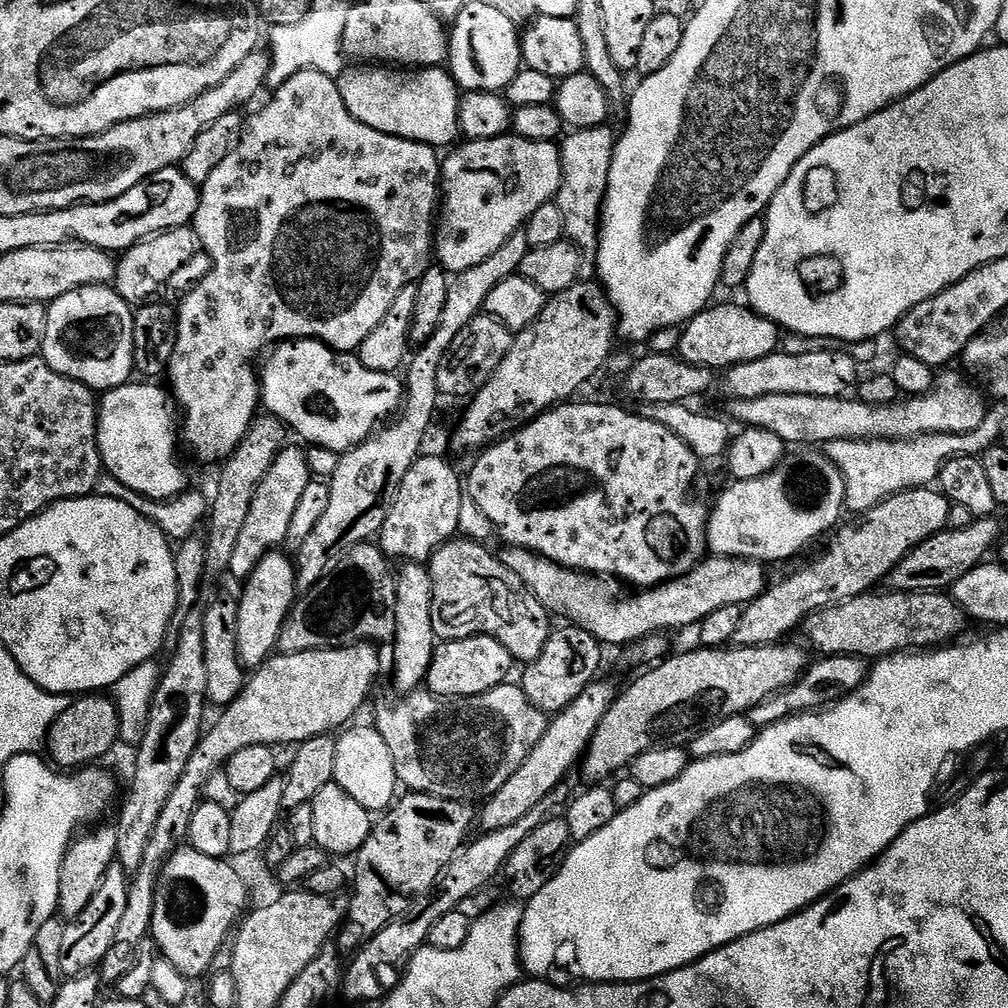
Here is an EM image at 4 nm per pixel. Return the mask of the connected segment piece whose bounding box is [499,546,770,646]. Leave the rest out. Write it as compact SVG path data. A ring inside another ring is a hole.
M508 546L503 550L505 552L499 553L502 563L514 570L522 582L526 582L528 589L549 613L557 617L565 616L568 619L565 621L586 630L604 646L631 646L648 636L671 633L671 628L699 625L701 620L714 614L714 610L722 610L722 606L746 606L758 599L770 584L770 579L764 573L765 565L759 560L709 555L685 576L667 580L665 584L655 584L652 588L632 594L636 596L624 596L620 600L620 592L611 579L575 572L573 568L564 568L558 562L525 548Z

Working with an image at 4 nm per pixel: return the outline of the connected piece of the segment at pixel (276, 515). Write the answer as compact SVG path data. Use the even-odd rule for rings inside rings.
M286 446L280 451L274 466L266 470L266 478L262 478L262 486L258 486L254 502L250 502L250 515L246 517L246 526L242 526L242 534L234 546L234 554L228 567L228 572L236 575L237 581L247 580L248 575L256 569L258 562L262 562L262 558L266 558L268 552L277 551L287 541L294 510L298 507L306 486L314 478L308 464L307 451L292 447Z

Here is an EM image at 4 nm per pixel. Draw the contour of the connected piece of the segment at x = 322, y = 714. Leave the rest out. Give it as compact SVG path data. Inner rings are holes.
M365 642L349 644L347 648L319 648L313 652L273 654L268 657L267 662L247 677L244 689L240 691L240 697L221 711L224 713L217 718L216 725L212 729L209 727L201 735L190 762L186 762L186 770L183 772L182 778L178 778L178 786L174 786L174 794L170 794L170 798L162 810L162 815L158 818L158 824L154 826L154 832L150 834L150 844L146 846L142 866L138 866L138 870L134 873L134 879L128 885L126 910L123 912L121 920L118 921L118 931L114 933L114 942L106 954L104 963L98 968L99 979L105 985L119 985L122 977L131 968L137 967L136 955L140 952L140 943L144 939L147 941L152 931L156 879L159 878L164 863L172 857L172 853L185 843L190 818L202 802L204 784L212 777L213 772L221 766L227 765L228 760L234 758L234 754L238 754L238 750L246 750L246 746L258 746L259 744L299 746L303 740L308 740L312 736L326 736L335 733L335 728L341 727L340 729L343 729L349 723L347 720L363 706L364 699L372 692L372 683L375 682L376 675L380 672L380 656L376 652L379 652L377 645Z

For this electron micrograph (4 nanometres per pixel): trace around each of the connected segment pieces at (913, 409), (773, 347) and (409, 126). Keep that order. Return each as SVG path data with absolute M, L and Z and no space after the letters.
M944 370L937 375L932 391L926 395L904 398L897 403L877 408L866 406L859 398L814 398L806 394L774 394L766 398L733 399L728 412L740 426L770 430L770 434L778 434L778 438L782 438L788 446L826 446L832 440L912 440L915 436L933 436L935 432L966 434L978 430L989 409L989 405L984 404L985 393L974 386L973 381L963 371L948 371L952 370Z
M716 302L683 325L678 349L680 359L694 366L727 370L742 362L758 362L758 358L766 358L777 351L781 347L782 329L766 317L759 316L751 307L743 307Z
M348 66L335 77L335 81L342 94L342 102L346 102L346 110L350 110L350 114L358 122L391 136L401 136L419 144L429 144L437 150L447 149L457 143L460 136L458 106L462 92L456 87L452 73L443 67L397 70L392 66Z

